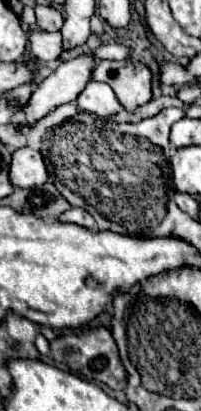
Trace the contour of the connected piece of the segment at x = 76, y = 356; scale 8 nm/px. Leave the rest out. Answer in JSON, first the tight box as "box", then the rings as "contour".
{"box":[49,326,127,390],"contour":[[[97,326],[97,328],[89,328],[83,334],[59,334],[55,340],[49,342],[51,348],[51,356],[55,362],[65,364],[71,372],[83,376],[85,380],[97,380],[107,384],[113,390],[125,390],[127,386],[127,370],[123,368],[119,354],[117,354],[117,346],[113,342],[113,336],[107,328]]]}

